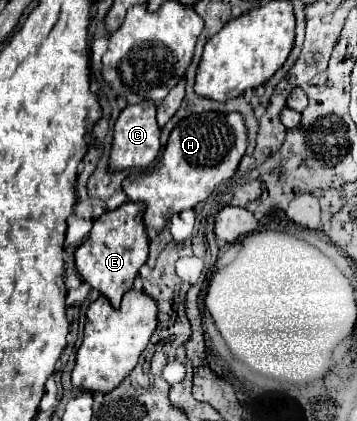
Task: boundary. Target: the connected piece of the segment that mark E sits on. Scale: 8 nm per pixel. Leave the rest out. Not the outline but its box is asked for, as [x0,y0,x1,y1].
[76,202,148,308]

